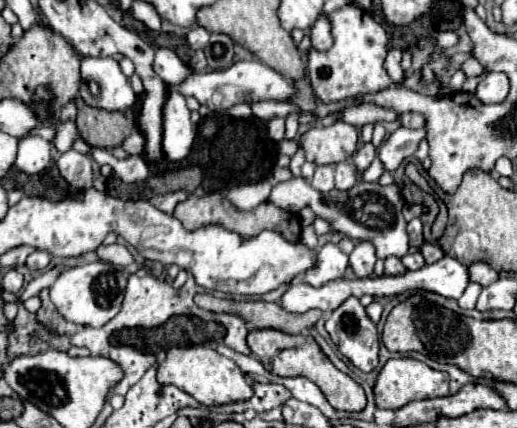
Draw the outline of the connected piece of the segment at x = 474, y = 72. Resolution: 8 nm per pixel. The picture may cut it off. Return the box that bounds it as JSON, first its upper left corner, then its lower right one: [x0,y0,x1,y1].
[462,56,484,78]

